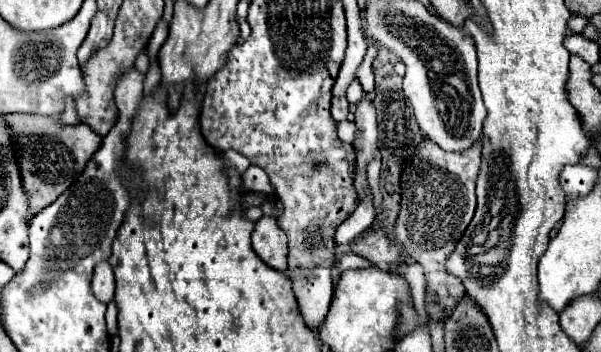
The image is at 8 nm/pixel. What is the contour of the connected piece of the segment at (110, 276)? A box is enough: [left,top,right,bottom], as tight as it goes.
[92,261,114,303]

